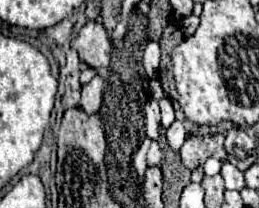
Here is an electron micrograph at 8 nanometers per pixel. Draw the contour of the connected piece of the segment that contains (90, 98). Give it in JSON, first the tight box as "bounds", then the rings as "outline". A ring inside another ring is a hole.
{"bounds":[82,75,106,113],"outline":[[[96,75],[90,83],[82,85],[82,109],[88,113],[98,113],[100,103],[102,103],[102,91],[104,91],[106,81]]]}

